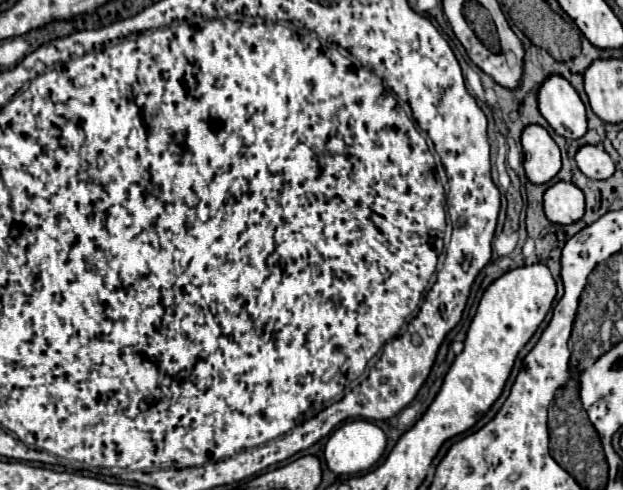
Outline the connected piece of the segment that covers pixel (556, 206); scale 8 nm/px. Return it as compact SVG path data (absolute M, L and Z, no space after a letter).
M557 182L545 190L543 196L545 214L555 224L577 222L585 212L585 200L581 190L571 182Z

